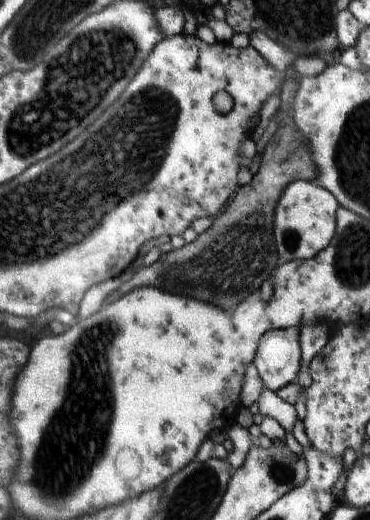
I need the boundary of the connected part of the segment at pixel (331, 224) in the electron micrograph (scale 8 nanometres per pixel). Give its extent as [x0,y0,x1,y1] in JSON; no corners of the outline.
[274,180,337,261]

